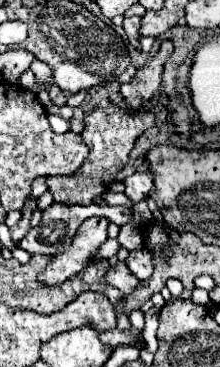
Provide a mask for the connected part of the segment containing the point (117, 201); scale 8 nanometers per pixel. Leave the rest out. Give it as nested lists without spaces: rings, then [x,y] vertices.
[[[104,192],[102,200],[106,200],[110,206],[128,206],[134,208],[134,202],[126,196],[126,194],[118,194],[118,192]]]

